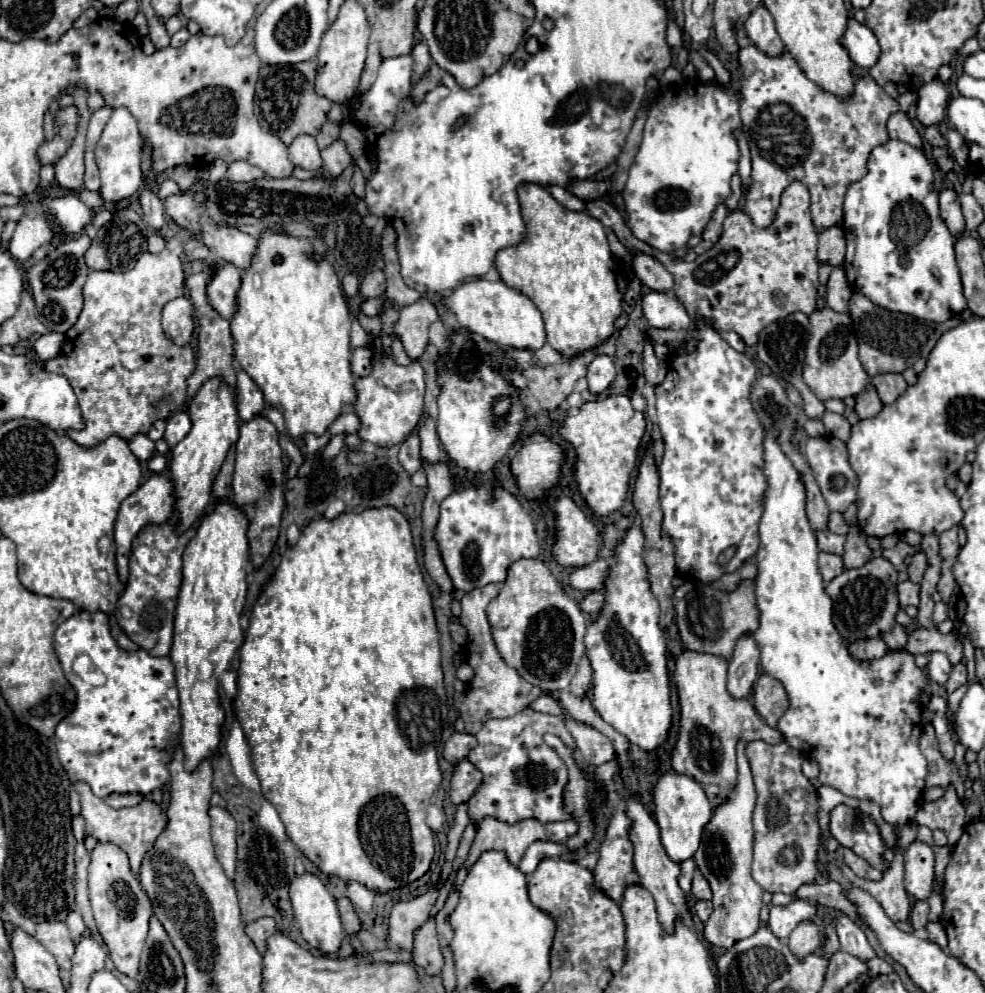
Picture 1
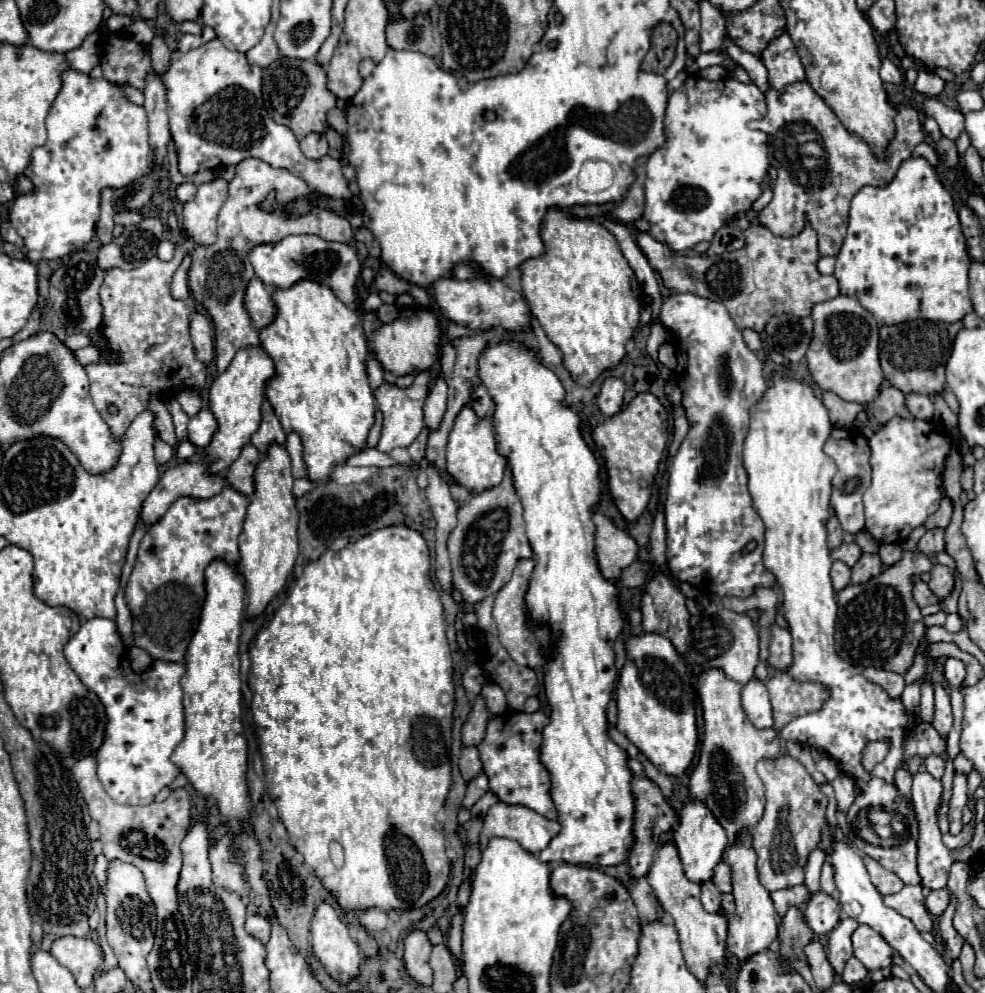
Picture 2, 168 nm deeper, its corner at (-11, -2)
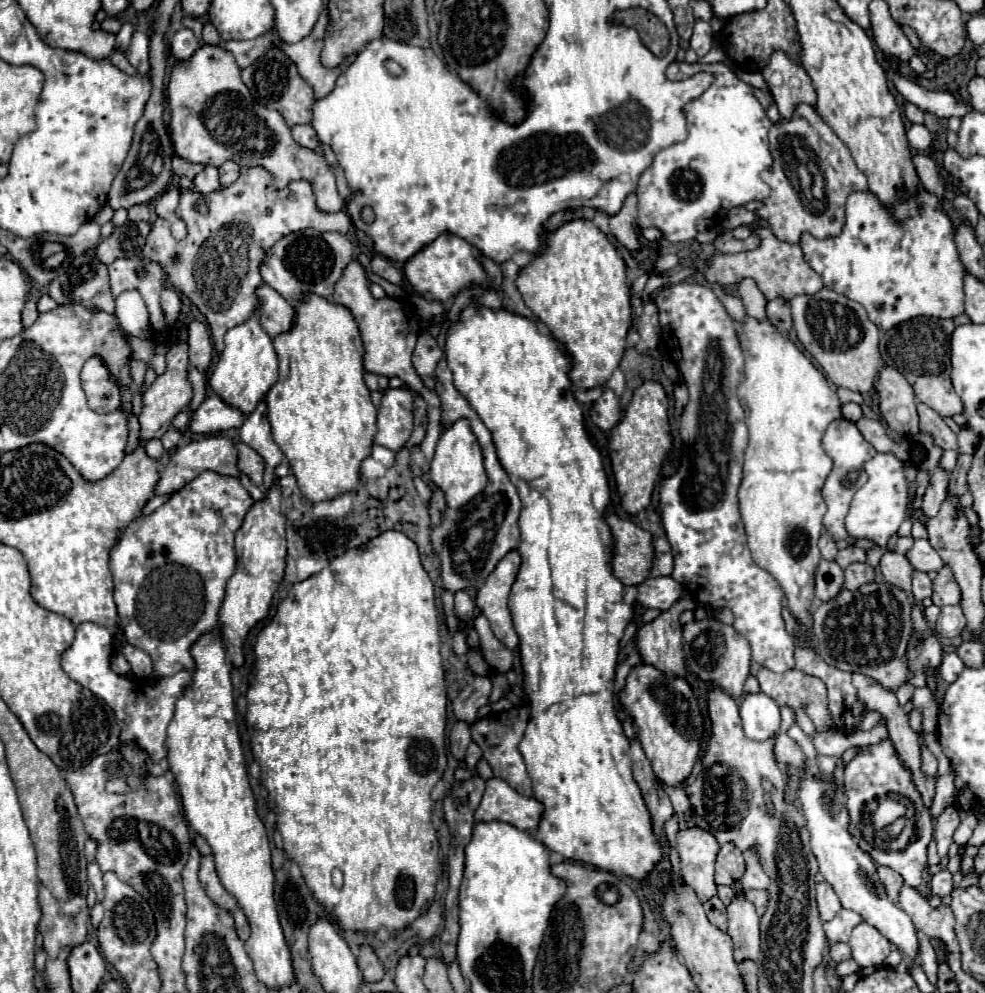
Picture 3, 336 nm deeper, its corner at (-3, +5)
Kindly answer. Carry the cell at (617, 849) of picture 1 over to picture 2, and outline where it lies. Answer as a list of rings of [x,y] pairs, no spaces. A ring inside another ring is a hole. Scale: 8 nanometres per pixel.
[[[637,774],[633,778],[633,792],[637,796],[635,798],[635,846],[633,846],[627,862],[631,866],[631,876],[641,878],[641,876],[647,874],[647,870],[649,870],[649,866],[653,862],[653,856],[655,856],[655,852],[659,848],[659,846],[655,846],[657,840],[659,840],[657,836],[671,830],[671,826],[677,820],[677,814],[669,806],[669,802],[665,800],[665,796],[657,788],[657,784],[653,780],[649,780],[645,774]]]

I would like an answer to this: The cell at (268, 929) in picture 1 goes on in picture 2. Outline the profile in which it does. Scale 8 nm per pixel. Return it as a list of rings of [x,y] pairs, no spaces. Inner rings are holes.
[[[247,916],[245,928],[247,928],[247,932],[249,932],[251,936],[255,936],[261,944],[265,944],[265,942],[267,942],[269,932],[271,932],[269,922],[267,922],[265,918],[261,918],[261,916]]]

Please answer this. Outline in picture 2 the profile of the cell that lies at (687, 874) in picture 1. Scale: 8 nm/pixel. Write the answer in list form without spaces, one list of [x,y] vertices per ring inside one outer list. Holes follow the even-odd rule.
[[[703,882],[701,886],[701,902],[703,902],[703,908],[707,912],[713,912],[713,914],[725,914],[725,910],[721,908],[719,902],[719,890],[713,882]]]

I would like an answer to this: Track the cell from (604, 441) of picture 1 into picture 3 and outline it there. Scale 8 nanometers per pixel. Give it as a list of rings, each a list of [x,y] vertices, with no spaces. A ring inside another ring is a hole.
[[[645,381],[639,389],[635,389],[623,413],[623,419],[609,431],[607,449],[611,457],[611,469],[613,469],[617,493],[621,499],[621,507],[631,515],[639,513],[649,505],[655,481],[661,473],[663,459],[671,449],[667,405],[669,401],[665,389],[655,381]]]

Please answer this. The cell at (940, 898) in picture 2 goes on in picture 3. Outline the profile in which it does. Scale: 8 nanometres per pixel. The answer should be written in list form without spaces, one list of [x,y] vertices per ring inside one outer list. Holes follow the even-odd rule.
[[[941,869],[939,873],[933,875],[931,879],[931,895],[937,895],[937,897],[947,897],[953,889],[953,881],[951,881],[951,873],[947,869]]]

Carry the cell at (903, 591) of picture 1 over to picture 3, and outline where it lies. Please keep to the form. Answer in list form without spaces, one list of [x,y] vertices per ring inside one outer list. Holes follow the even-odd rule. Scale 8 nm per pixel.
[[[921,571],[913,573],[913,597],[915,601],[931,597],[931,579],[927,573],[921,573]]]

